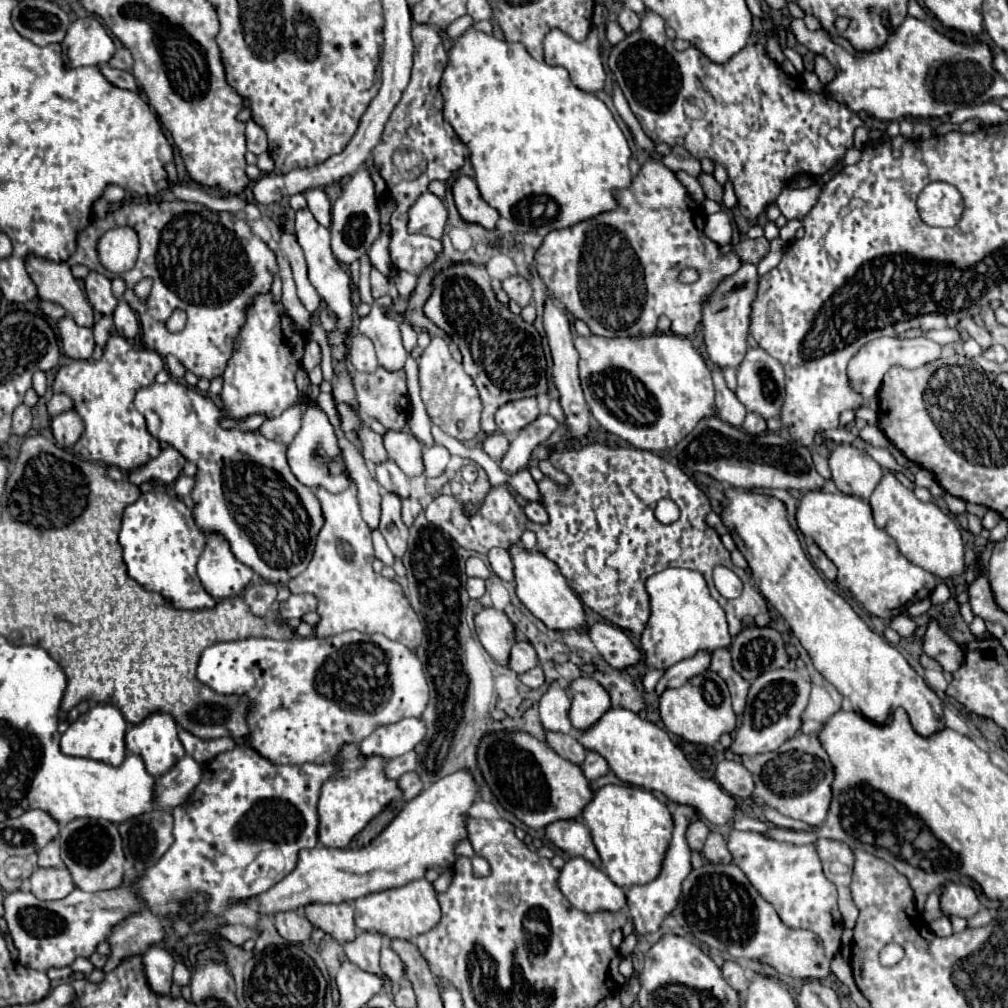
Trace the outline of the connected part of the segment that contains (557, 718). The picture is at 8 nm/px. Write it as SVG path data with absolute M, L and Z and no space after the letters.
M551 682L547 692L539 700L541 724L547 730L569 734L571 732L571 720L567 716L569 714L569 704L571 704L571 700L569 700L567 692L561 690L557 682Z

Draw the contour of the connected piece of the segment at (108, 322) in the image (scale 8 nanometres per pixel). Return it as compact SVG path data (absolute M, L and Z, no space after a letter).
M103 316L99 322L95 322L93 326L93 334L95 334L95 342L105 348L105 342L107 338L111 336L111 330L113 330L113 318L111 316Z

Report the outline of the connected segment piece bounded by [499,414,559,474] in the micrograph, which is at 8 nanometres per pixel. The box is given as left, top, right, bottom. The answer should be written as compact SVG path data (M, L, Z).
M541 414L535 422L531 422L527 428L523 428L519 434L511 438L511 446L503 456L503 460L499 462L499 468L507 474L515 474L521 468L525 468L533 448L545 442L557 428L559 428L559 422L553 416Z

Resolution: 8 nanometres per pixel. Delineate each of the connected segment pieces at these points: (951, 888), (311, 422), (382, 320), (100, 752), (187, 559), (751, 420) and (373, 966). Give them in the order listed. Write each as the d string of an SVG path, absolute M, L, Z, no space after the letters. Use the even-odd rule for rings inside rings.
M947 884L941 892L941 912L945 916L971 918L979 910L977 894L971 886L965 884Z
M309 402L309 404L307 404L307 410L305 410L305 414L303 414L303 426L301 426L301 430L297 432L295 440L293 440L293 442L289 444L289 448L287 448L287 460L289 460L291 472L295 474L295 478L297 478L301 484L305 484L305 486L309 486L309 488L313 488L313 490L321 486L321 488L325 488L325 490L329 490L329 492L333 492L333 494L343 492L343 490L349 488L349 470L345 468L345 470L343 470L341 474L337 474L337 476L329 474L329 464L331 464L339 454L341 454L341 448L339 448L339 444L337 444L335 428L331 426L327 414L325 414L315 402ZM319 448L323 448L323 454L317 452Z
M383 296L376 299L371 312L365 318L361 318L357 328L375 344L379 366L389 372L397 372L405 366L407 350L401 342L399 322L381 312L384 303L392 303L392 298Z
M93 704L85 714L81 714L73 724L69 724L65 734L61 736L61 752L67 756L83 756L119 766L125 758L125 728L127 722L123 720L119 708L111 704Z
M145 492L129 504L123 512L119 532L123 548L123 562L129 576L149 592L159 592L173 608L203 610L213 608L217 602L201 586L195 566L205 548L205 534L199 532L191 510L177 496L165 492Z
M749 412L747 418L745 418L745 422L743 422L743 430L749 432L749 434L753 434L753 436L757 436L757 434L761 434L761 432L767 430L767 424L765 424L765 420L761 416L755 416L753 412Z
M363 932L351 944L345 944L345 956L365 972L381 976L379 970L379 950L383 946L383 938L379 934Z

